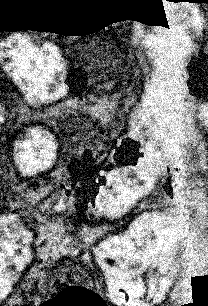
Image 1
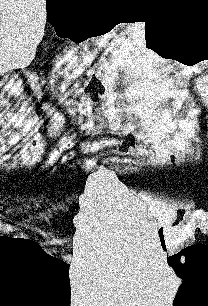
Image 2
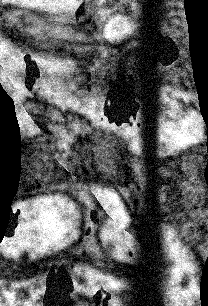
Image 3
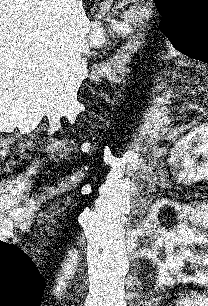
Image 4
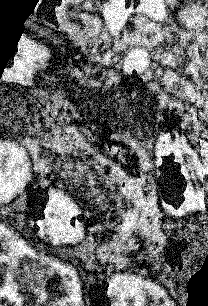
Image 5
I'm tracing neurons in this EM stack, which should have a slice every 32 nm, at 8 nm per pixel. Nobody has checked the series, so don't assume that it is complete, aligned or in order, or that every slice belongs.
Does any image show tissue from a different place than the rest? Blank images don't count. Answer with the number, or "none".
2

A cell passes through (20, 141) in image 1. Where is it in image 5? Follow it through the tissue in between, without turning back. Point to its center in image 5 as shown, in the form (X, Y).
(54, 218)

